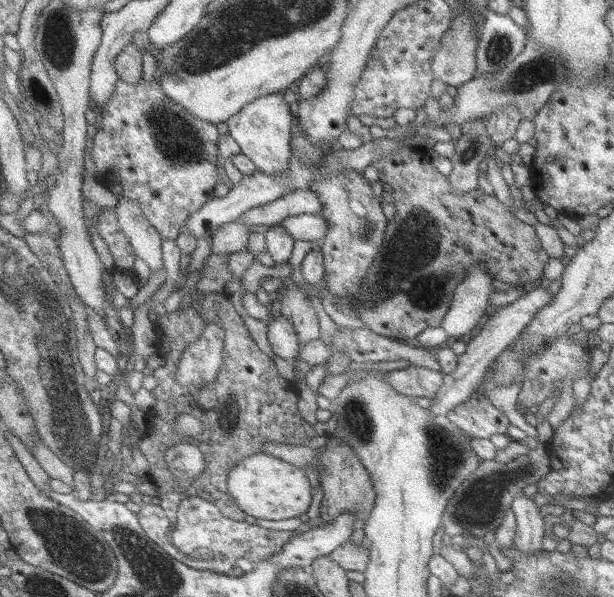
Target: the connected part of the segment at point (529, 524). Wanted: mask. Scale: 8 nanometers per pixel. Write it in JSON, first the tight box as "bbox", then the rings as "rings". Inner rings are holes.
{"bbox":[509,492,543,555],"rings":[[[522,492],[510,502],[509,510],[514,514],[514,538],[512,539],[512,548],[523,555],[540,550],[543,535],[543,519],[539,515],[539,506],[535,505],[530,498],[525,497]]]}

